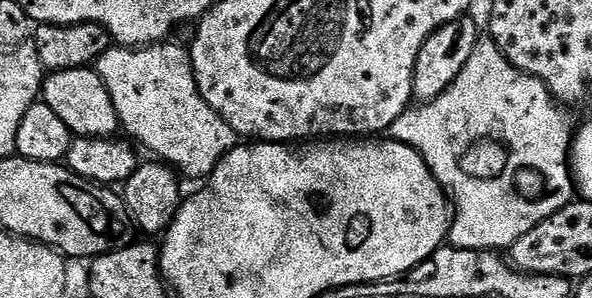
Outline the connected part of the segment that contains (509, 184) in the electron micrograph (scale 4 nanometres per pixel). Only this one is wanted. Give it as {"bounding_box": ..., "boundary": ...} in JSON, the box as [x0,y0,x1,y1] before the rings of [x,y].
{"bounding_box":[398,39,575,251],"boundary":[[[481,39],[478,40],[475,51],[471,51],[471,59],[467,59],[467,65],[463,67],[463,71],[459,71],[455,83],[451,83],[451,87],[447,87],[443,91],[443,95],[439,95],[433,101],[427,101],[418,104],[416,107],[411,107],[411,115],[406,115],[406,113],[399,115],[401,120],[401,137],[398,142],[411,147],[424,159],[427,167],[433,172],[433,178],[443,186],[448,200],[451,202],[451,224],[447,238],[448,244],[455,246],[456,249],[466,251],[471,249],[505,251],[508,250],[514,241],[521,238],[523,234],[531,231],[531,227],[543,223],[543,219],[555,215],[560,209],[571,204],[575,197],[575,182],[569,168],[571,129],[569,133],[569,121],[565,118],[564,112],[566,113],[566,110],[551,96],[549,88],[542,81],[516,69],[505,58],[503,51],[499,51],[499,47],[493,40]]]}

